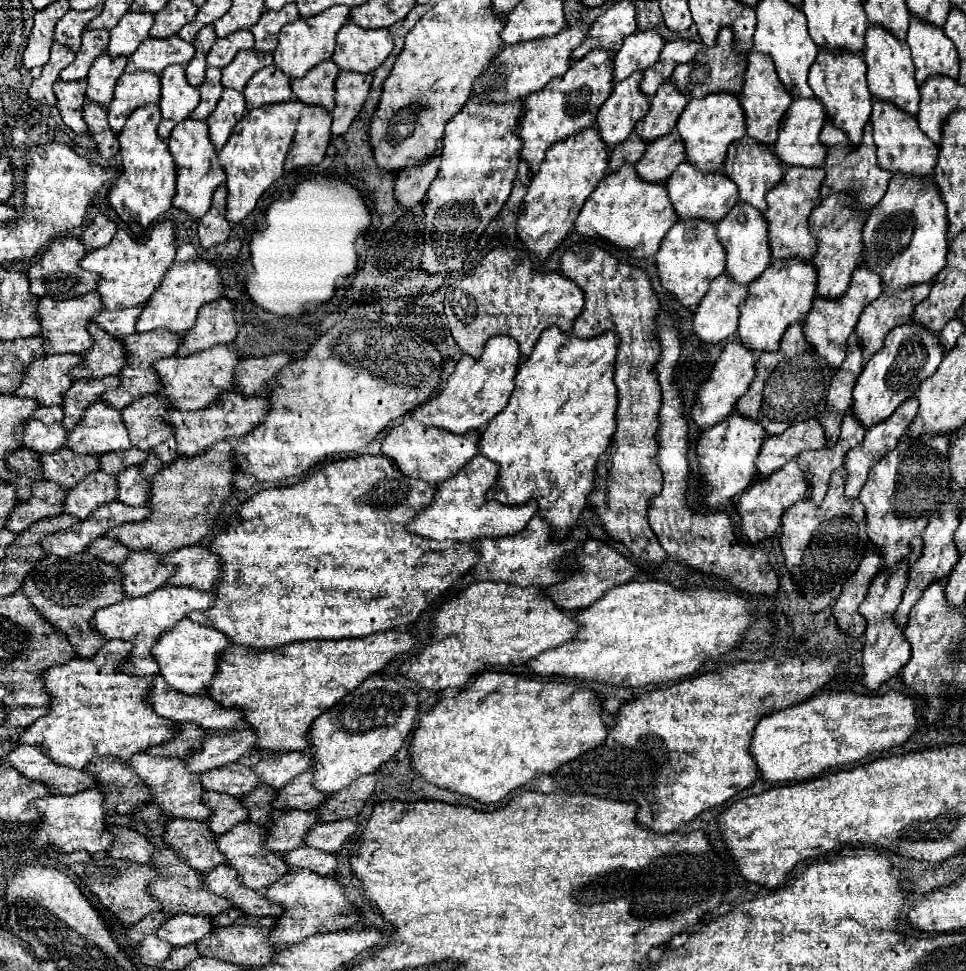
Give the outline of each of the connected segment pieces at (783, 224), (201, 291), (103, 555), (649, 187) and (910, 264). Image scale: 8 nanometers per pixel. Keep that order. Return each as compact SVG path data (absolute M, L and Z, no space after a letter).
M788 167L788 173L784 173L782 181L766 193L768 209L762 213L768 221L770 231L770 255L772 259L800 259L804 263L810 263L816 253L816 239L812 237L812 231L808 229L808 215L818 205L820 199L820 185L824 179L824 169L802 169L802 167Z
M182 243L176 249L172 267L164 273L158 289L152 293L144 311L140 313L140 317L136 321L136 331L146 333L152 329L164 327L176 335L182 335L182 333L186 333L186 329L192 327L192 321L196 321L198 309L202 305L206 305L208 301L222 297L222 291L224 291L224 287L222 287L218 269L206 261L200 261L192 243Z
M100 537L100 539L92 541L86 551L90 555L94 553L98 559L102 559L106 563L112 563L112 565L120 565L120 561L124 561L124 557L128 555L128 549L124 545L120 545L114 539L106 539L106 537Z
M624 165L616 173L608 173L598 183L578 213L574 231L580 237L606 239L612 245L630 251L632 257L646 259L660 249L660 241L676 221L678 217L668 201L668 193L664 193L664 185L646 183L638 177L632 165Z
M892 177L886 195L874 209L870 209L868 219L862 227L862 245L864 245L862 263L880 275L882 291L888 295L894 295L894 291L908 289L918 283L930 283L946 265L946 251L948 251L946 231L948 231L946 205L942 203L934 181L932 179L912 181L912 177Z

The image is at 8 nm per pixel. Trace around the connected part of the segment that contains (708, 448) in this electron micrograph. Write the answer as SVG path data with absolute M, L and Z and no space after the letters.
M732 413L728 421L722 421L720 425L702 431L696 443L696 455L698 455L698 469L704 481L704 499L710 509L718 509L730 503L754 481L756 459L764 437L766 431L756 421L750 421L736 413Z

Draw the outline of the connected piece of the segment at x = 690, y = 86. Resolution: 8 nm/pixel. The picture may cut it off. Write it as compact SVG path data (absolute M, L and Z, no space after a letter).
M728 27L720 29L714 47L702 47L696 57L684 65L678 65L672 73L672 81L676 89L686 97L706 97L708 93L730 93L738 95L744 85L744 69L746 69L746 55L738 55L734 51L734 35Z

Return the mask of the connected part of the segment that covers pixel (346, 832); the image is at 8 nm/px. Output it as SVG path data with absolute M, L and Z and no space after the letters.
M342 819L334 823L316 823L308 829L304 841L308 847L336 853L344 847L348 839L356 835L356 827L358 823L354 819Z

